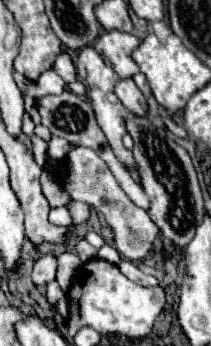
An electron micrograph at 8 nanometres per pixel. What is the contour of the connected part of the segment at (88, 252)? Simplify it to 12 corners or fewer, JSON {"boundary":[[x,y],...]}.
{"boundary":[[86,240],[78,242],[76,252],[82,262],[96,258],[96,248]]}

